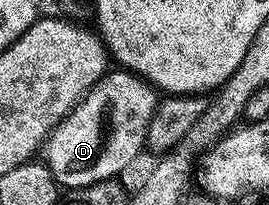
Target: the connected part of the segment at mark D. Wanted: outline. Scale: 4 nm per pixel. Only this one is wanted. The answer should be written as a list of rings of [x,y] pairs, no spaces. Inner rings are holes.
[[[125,69],[107,70],[101,81],[95,83],[90,92],[51,131],[50,138],[44,144],[45,164],[66,189],[90,187],[93,183],[105,179],[122,177],[146,147],[148,125],[152,125],[159,102],[160,95],[154,84],[143,79],[141,75],[135,75],[134,72]]]

